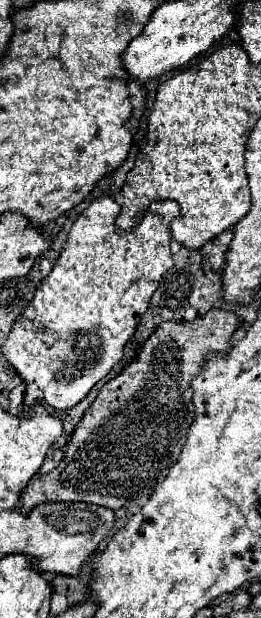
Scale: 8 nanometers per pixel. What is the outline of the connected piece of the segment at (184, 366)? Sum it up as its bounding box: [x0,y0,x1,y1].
[22,309,238,513]

